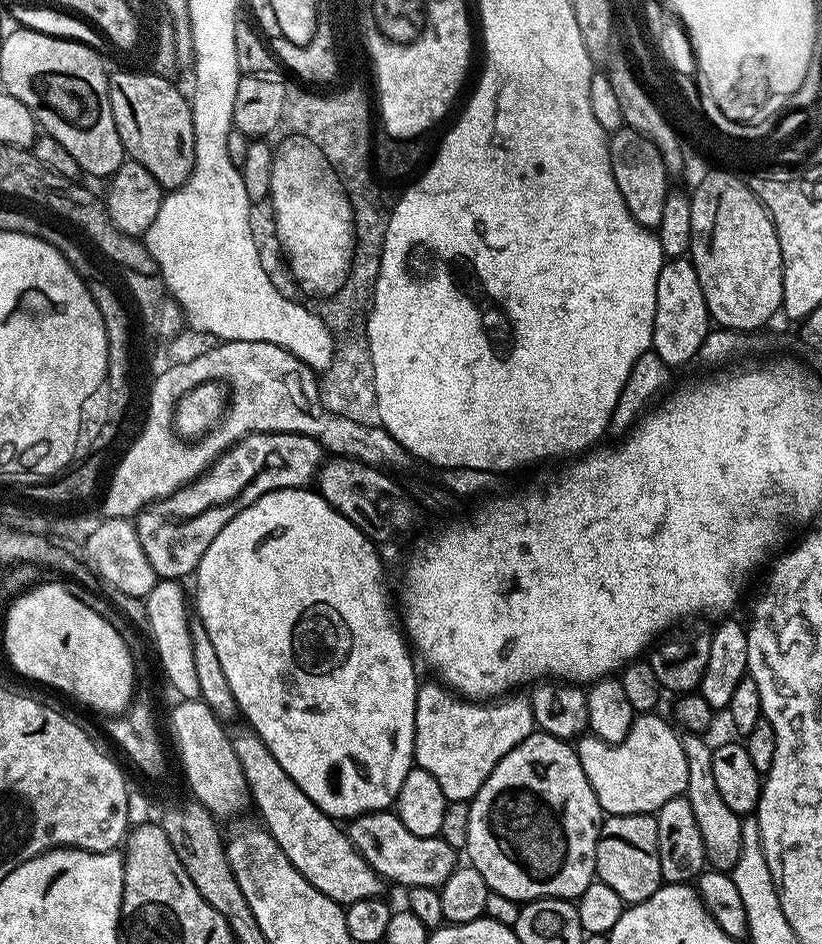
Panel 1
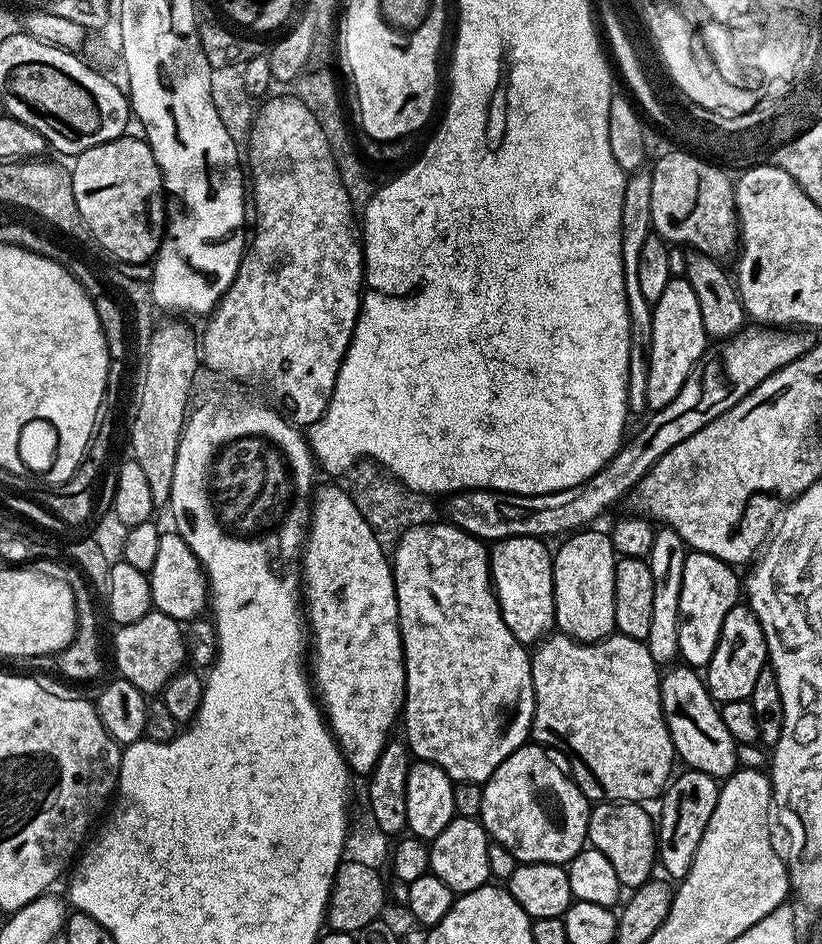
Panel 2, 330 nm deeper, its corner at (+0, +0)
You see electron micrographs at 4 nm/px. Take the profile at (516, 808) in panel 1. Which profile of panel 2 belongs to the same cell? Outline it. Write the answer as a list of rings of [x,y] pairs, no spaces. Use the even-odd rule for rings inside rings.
[[[535,742],[523,744],[505,758],[498,770],[494,770],[494,774],[482,785],[484,793],[478,817],[480,823],[495,843],[506,846],[506,850],[510,850],[510,854],[514,854],[514,858],[522,864],[550,862],[567,865],[585,848],[588,839],[590,801],[571,775],[565,769],[563,772],[547,755],[551,756]]]

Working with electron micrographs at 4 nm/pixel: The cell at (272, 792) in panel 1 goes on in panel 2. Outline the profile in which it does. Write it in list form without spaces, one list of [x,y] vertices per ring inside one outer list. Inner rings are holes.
[[[153,610],[138,618],[138,622],[119,625],[115,631],[117,673],[139,692],[163,693],[168,679],[185,667],[185,629],[173,616]]]

